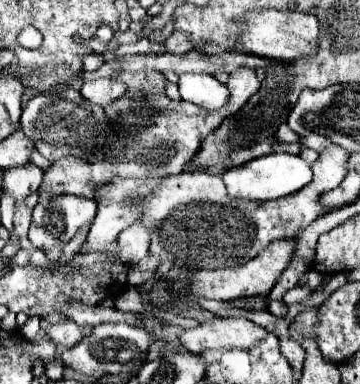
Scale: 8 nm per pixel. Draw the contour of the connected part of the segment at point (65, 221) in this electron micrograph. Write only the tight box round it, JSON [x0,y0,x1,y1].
[29,194,97,250]

